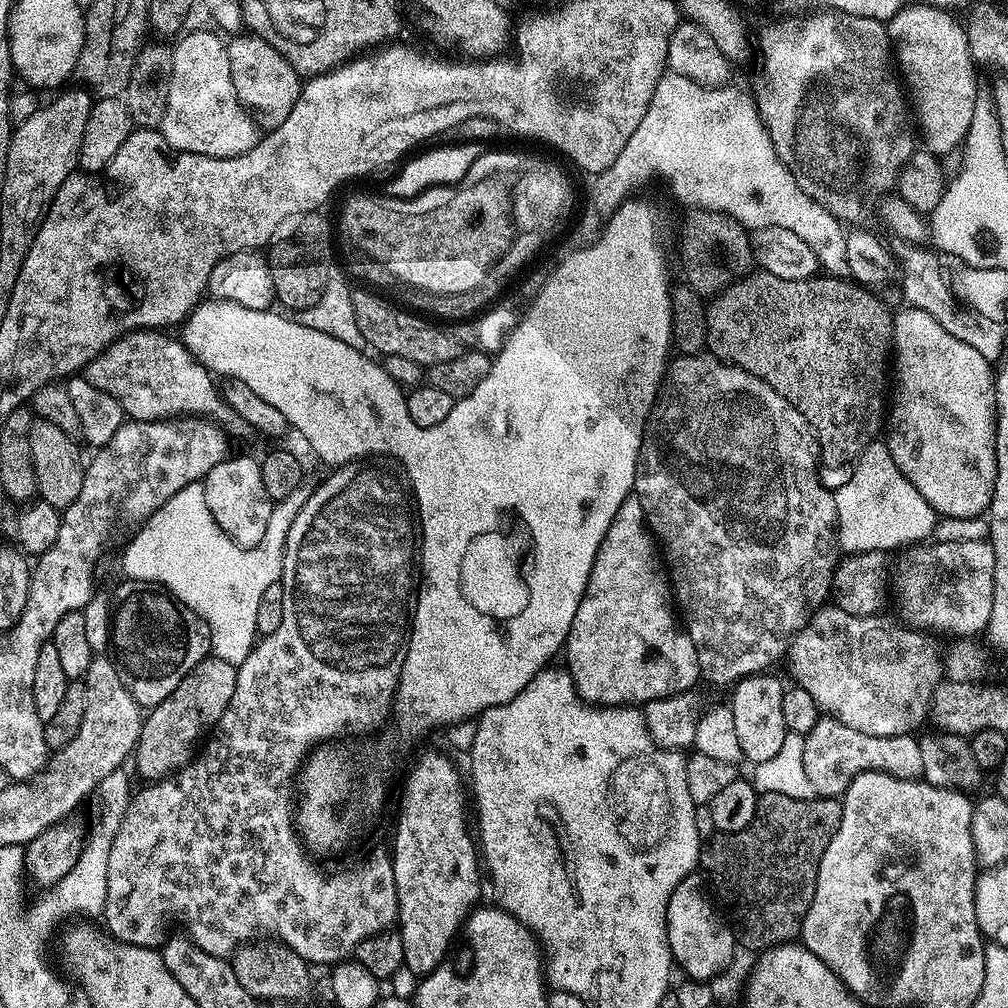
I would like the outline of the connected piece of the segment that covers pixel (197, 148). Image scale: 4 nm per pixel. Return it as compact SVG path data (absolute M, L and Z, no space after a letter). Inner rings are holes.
M215 31L190 32L181 35L172 48L172 77L168 83L166 114L164 121L160 123L159 131L164 133L170 147L180 152L193 152L218 158L240 156L255 146L258 139L258 125L253 113L244 107L244 103L234 90L234 82L230 78L228 45L223 39L219 40L221 37Z

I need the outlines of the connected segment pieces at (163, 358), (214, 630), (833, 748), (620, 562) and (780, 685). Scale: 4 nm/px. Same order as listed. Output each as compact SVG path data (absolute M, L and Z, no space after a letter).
M141 330L129 332L121 340L116 340L108 347L101 356L96 356L84 367L83 377L89 380L98 390L106 390L118 406L122 406L125 417L128 420L175 420L177 418L207 418L215 422L229 437L253 435L251 426L234 410L228 408L221 389L214 379L213 373L209 372L192 351L184 345L183 339L176 340L172 334L161 334L156 330Z
M306 478L294 494L273 503L270 526L266 526L262 542L256 548L240 548L214 522L210 506L206 506L203 483L182 486L174 498L143 521L144 540L129 542L123 575L130 580L163 584L206 622L212 639L211 655L238 666L256 646L258 602L270 586L281 583L286 534L290 534L290 526L294 526L298 510L306 506L313 487L313 481Z
M824 714L818 722L814 722L814 730L804 737L802 762L806 765L810 784L821 797L840 798L852 779L863 772L885 772L903 780L917 779L922 773L922 750L915 735L862 734L862 730L846 726L837 716Z
M635 494L630 495L622 506L618 506L618 514L614 514L610 530L606 530L598 546L584 597L568 631L566 667L581 700L597 706L643 706L651 700L697 687L696 680L701 679L698 654L694 642L690 642L688 633L678 623L677 613L670 603L672 599L670 581L658 545L644 521L642 501Z
M757 674L744 680L736 681L731 689L730 705L733 710L735 733L741 746L741 754L749 765L755 766L774 758L782 750L782 742L788 733L788 727L782 722L782 698L785 681L782 682L772 674Z

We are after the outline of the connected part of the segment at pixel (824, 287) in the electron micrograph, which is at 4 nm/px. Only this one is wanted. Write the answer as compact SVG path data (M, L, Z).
M763 270L753 271L751 274L734 282L724 292L719 292L717 296L711 297L707 305L705 314L706 334L708 335L707 351L715 356L717 360L722 360L726 364L732 364L736 368L746 370L754 374L754 378L762 378L772 387L802 418L806 421L809 428L812 429L816 443L818 445L818 460L825 469L840 468L851 465L857 456L863 454L865 448L881 435L882 429L886 424L886 400L884 404L884 391L890 388L890 357L893 355L892 347L892 322L894 319L893 309L888 309L882 301L879 300L875 291L869 290L848 278L839 276L829 276L827 274L817 274L808 280L783 280L774 274Z

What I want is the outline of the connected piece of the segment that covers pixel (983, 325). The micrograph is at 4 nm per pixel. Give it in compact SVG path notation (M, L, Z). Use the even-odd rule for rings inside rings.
M900 242L897 245L894 248L894 255L898 261L898 281L900 280L901 286L904 287L903 303L909 308L917 308L930 314L930 318L934 318L934 322L938 322L938 326L942 326L946 334L954 334L958 342L966 342L966 346L974 346L974 350L978 350L982 358L986 358L989 362L999 360L1001 350L1006 346L1005 325L990 318L982 318L982 314L961 303L949 277L947 280L940 273L940 264L927 252L929 251L927 247L907 242Z

